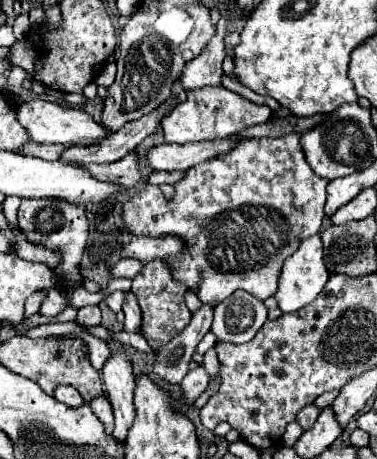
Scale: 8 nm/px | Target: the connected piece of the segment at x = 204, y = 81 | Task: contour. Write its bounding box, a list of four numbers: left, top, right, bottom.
[181,17,229,91]

